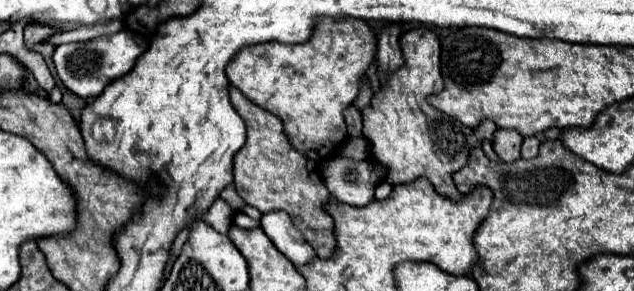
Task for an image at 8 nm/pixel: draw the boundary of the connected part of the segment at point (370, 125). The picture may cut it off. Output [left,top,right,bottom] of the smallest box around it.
[362,29,498,201]

